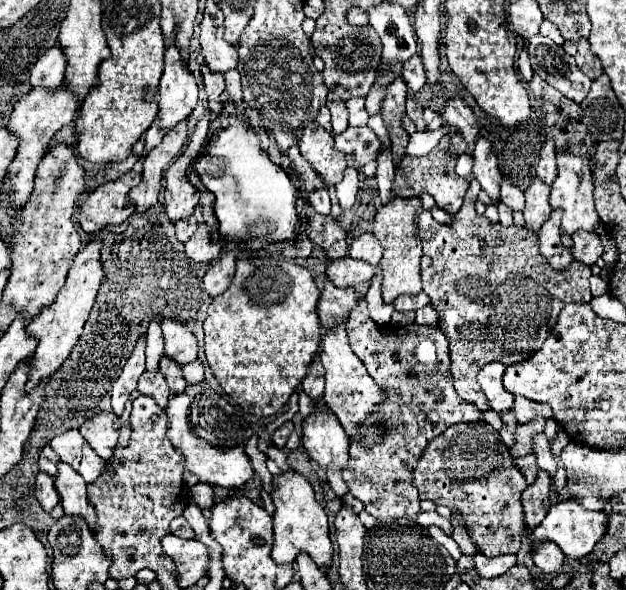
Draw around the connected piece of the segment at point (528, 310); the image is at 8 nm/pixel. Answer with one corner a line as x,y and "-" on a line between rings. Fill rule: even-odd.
478,180
470,182
468,192
474,196
466,196
460,212
454,214
454,222
444,226
438,224
428,210
420,214
420,240
422,240
422,290
430,296
434,310
440,320
438,326
446,334
450,342
452,356
452,378
454,388
460,398
466,402
474,402
482,412
488,410
486,396
482,394
476,374
486,362
502,362
502,364
518,364
530,356
534,356
544,340
550,336
560,310
570,302
590,302
590,268
582,266
582,262
572,260
568,268
554,270
548,260
538,252
538,236
526,226
502,226
490,224
484,216
474,212
474,200
480,192

